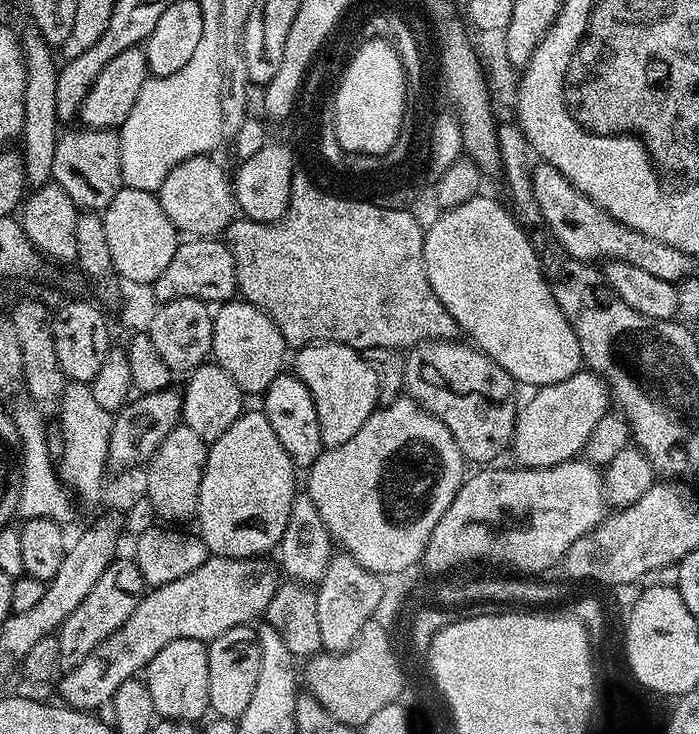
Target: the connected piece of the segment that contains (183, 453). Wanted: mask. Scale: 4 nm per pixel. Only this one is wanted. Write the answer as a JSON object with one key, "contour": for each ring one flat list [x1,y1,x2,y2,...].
{"contour":[[184,423,176,425,166,438,162,438,162,446,148,461,146,471,148,471,148,489,146,495,150,502,154,502,154,510,161,521,171,522,180,526,183,520,197,519,198,494,202,486,202,474,206,466,209,445,190,426]]}

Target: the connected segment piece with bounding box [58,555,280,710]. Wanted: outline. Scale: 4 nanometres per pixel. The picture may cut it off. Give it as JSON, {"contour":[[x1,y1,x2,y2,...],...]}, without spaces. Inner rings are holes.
{"contour":[[209,555,209,558,202,566,198,566,196,570,192,570,190,574,185,574,182,578,174,578,174,582,166,582,165,584,155,585,151,590,145,591,141,596,138,606,134,610,134,614,130,614,130,618,126,618,126,622,118,630,114,630,114,634,110,634,110,638,106,638,98,646,94,646,94,650,90,650,90,654,86,654,86,658,82,658,82,662,78,662,78,666,67,669,59,677,58,680,58,696,64,700,63,703,69,708,77,710,99,710,109,703,114,694,114,690,118,690,118,686,122,686,122,682,139,677,141,673,147,669,149,662,154,658,154,654,158,654,158,650,162,650,162,646,170,646,170,642,178,642,182,638,194,638,195,640,210,641,218,634,225,633,226,630,232,629,236,625,242,625,253,623,259,615,260,617,267,611,270,598,274,596,277,590,277,586,280,583,280,572,277,565,267,561,268,559,263,557,248,557,246,559,234,559,229,556,213,556]]}

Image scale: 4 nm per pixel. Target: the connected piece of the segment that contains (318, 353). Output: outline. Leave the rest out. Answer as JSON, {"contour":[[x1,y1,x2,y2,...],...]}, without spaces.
{"contour":[[306,344,295,353,296,368,294,374,310,390,310,394,316,403,318,410,318,426,322,430,325,448,342,446,342,442,350,442,358,430,370,418,370,414,375,412,380,404,380,373,375,363,363,360,361,353,357,349,345,344]]}

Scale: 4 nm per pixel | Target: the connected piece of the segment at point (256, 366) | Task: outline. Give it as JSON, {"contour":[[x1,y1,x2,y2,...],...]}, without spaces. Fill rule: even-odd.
{"contour":[[233,298,215,309,210,356,222,370,226,370,226,374,230,374,230,378,234,378,241,392,263,394,270,382,281,375,284,351,286,345,278,326,274,326,272,319,261,308,255,308,243,298]]}

